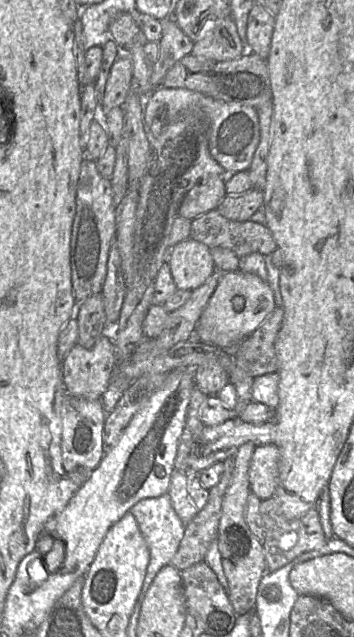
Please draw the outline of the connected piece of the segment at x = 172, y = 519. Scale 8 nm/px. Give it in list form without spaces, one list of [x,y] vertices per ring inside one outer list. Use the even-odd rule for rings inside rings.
[[[168,494],[159,497],[144,498],[138,501],[129,510],[137,520],[140,531],[148,545],[150,560],[146,576],[142,585],[142,595],[146,593],[158,572],[171,563],[183,539],[186,525],[175,512]]]

